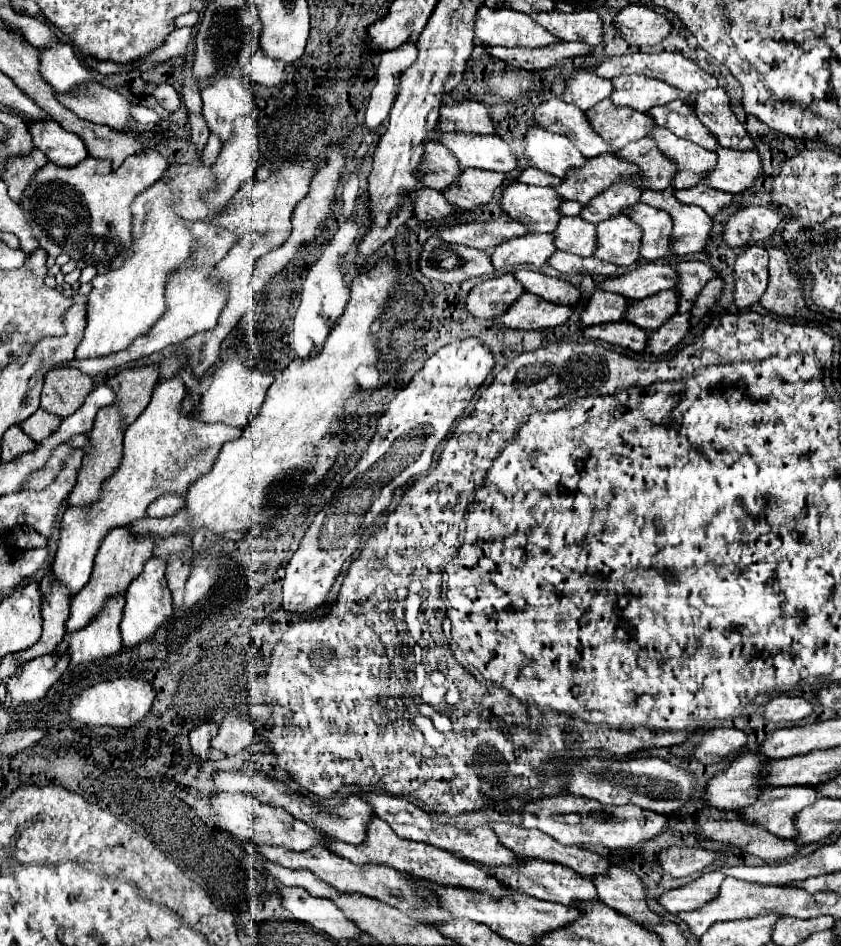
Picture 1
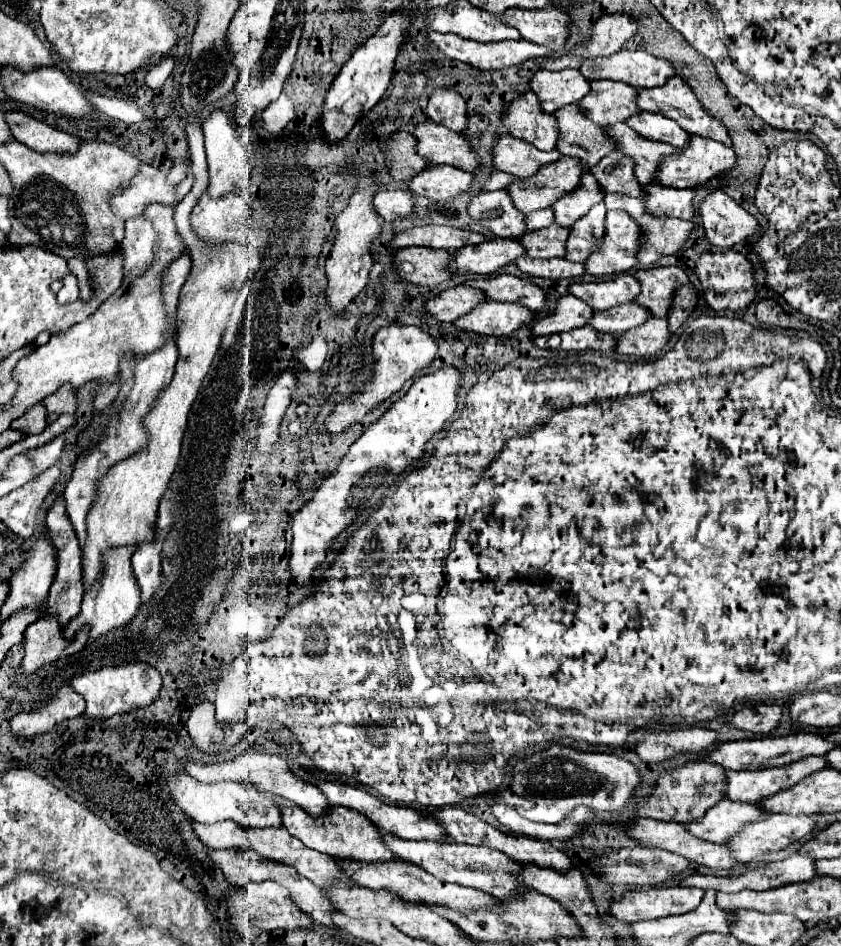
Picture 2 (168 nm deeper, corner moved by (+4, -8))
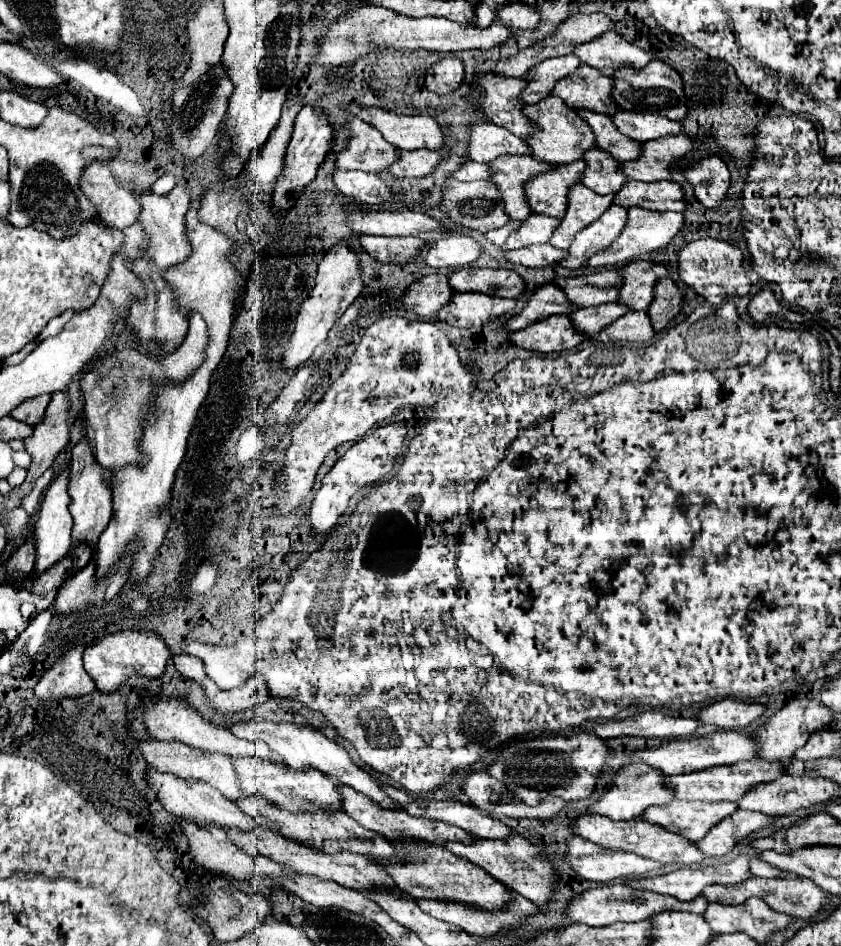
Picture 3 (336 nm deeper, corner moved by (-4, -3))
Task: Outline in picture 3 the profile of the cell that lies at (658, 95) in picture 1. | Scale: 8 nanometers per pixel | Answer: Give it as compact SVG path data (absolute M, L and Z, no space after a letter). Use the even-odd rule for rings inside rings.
M583 64L577 72L561 80L553 94L563 98L563 102L577 112L587 110L613 116L621 110L613 98L613 90L615 84L611 76L605 76L603 72Z

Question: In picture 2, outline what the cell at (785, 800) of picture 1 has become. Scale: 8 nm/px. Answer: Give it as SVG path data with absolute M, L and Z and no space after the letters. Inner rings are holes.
M719 801L713 805L705 817L697 821L687 821L683 827L693 833L697 839L709 841L709 843L723 843L731 835L739 833L745 825L759 821L765 815L761 805L745 805L745 803L735 803L735 801Z

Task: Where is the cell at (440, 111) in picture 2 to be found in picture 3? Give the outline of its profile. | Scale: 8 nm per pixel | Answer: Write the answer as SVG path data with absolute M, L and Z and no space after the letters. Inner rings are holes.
M445 58L445 60L433 64L427 70L425 86L431 92L439 94L439 96L447 96L447 94L459 90L463 78L465 78L465 72L463 72L461 60L457 60L457 58Z

